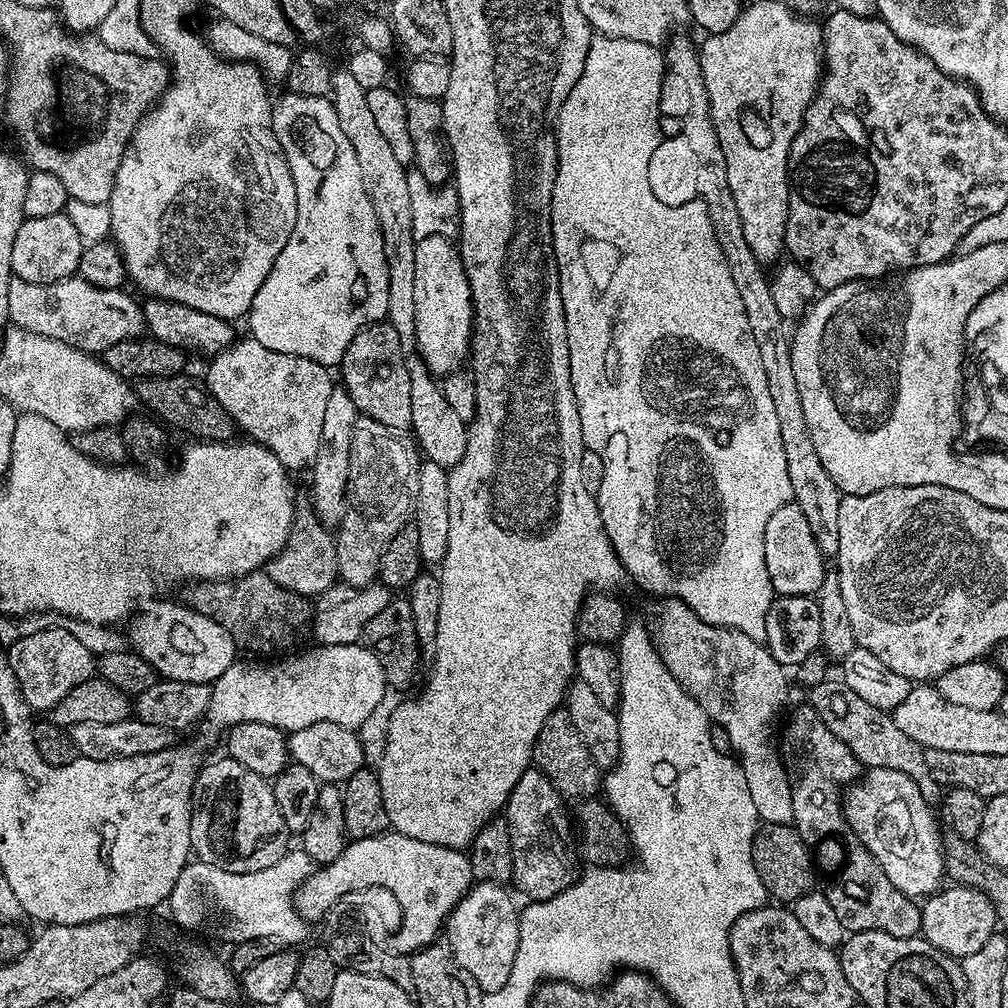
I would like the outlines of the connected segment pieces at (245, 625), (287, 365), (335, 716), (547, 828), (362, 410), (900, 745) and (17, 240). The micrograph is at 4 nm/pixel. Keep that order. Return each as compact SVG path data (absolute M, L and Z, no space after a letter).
M264 570L237 576L234 580L201 580L189 588L192 589L186 597L187 603L206 618L221 624L248 654L283 653L288 650L283 648L290 647L307 628L309 631L314 620L313 601L283 588Z
M251 338L237 339L235 342L217 352L207 361L208 392L230 414L241 433L249 432L251 439L257 444L264 444L271 449L280 463L289 470L307 469L316 460L316 455L324 442L324 423L326 422L326 406L330 402L330 394L334 381L327 367L310 358L302 358L294 354L278 354L274 350L266 350L262 342Z
M363 643L354 644L320 644L315 646L309 652L300 652L297 656L285 655L283 658L272 658L267 664L264 658L237 658L231 666L226 670L226 674L222 674L212 684L212 697L210 698L210 706L206 713L206 721L208 720L208 728L212 732L223 733L225 730L232 728L235 724L242 722L266 722L273 724L276 728L281 728L284 733L297 732L302 730L302 726L314 726L314 722L334 722L338 726L346 726L347 728L359 729L359 724L364 724L376 711L380 708L380 703L384 700L384 692L386 693L386 685L384 683L384 671L380 665L380 659L373 654Z
M530 766L518 778L518 786L510 794L502 813L508 821L512 847L512 879L515 891L529 901L549 900L577 879L578 840L570 812L564 809L565 797L552 784L546 773Z
M387 322L369 324L352 339L342 361L344 387L350 394L357 413L370 416L393 430L411 429L410 374L398 330Z
M829 678L823 680L818 686L810 689L810 703L812 708L830 726L830 734L842 738L846 746L850 746L853 754L859 758L865 769L869 768L893 768L902 770L922 790L924 797L929 802L935 801L941 795L942 786L934 782L930 770L926 766L924 757L925 749L909 738L903 730L892 721L889 713L878 710L878 706L870 706L870 702L858 698L854 690L850 690L839 679Z
M64 212L50 214L50 218L26 218L22 226L18 226L18 234L14 237L14 250L10 253L12 275L15 279L31 284L67 280L79 273L85 247L82 238L78 238L78 230L74 230L74 222L70 222Z

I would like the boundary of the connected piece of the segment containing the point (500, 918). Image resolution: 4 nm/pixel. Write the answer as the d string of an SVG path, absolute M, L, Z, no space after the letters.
M473 883L448 916L446 938L454 950L454 958L478 982L481 993L496 992L504 985L518 954L520 912L508 890L502 884Z

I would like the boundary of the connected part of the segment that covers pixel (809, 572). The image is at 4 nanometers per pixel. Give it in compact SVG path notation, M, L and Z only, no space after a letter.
M796 503L778 506L778 510L770 514L770 522L766 522L764 531L764 545L766 570L776 596L815 597L819 593L826 575L826 557L814 538L814 530L810 530L810 522L806 522L806 514L802 514Z

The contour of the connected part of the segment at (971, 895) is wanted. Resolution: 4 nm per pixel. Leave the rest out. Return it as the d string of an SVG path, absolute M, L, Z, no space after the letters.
M944 886L923 901L920 908L920 932L923 939L929 940L947 956L963 960L977 953L997 931L996 911L990 898L984 892L967 886Z

